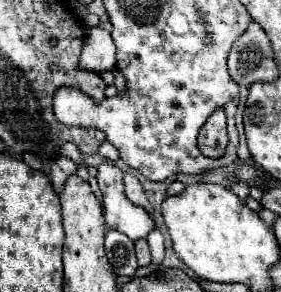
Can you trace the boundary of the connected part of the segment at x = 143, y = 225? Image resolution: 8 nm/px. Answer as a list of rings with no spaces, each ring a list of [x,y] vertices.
[[[102,163],[98,167],[98,183],[104,193],[106,227],[128,235],[132,241],[138,241],[154,229],[154,221],[142,207],[132,205],[126,199],[122,179],[124,173],[116,165]]]

